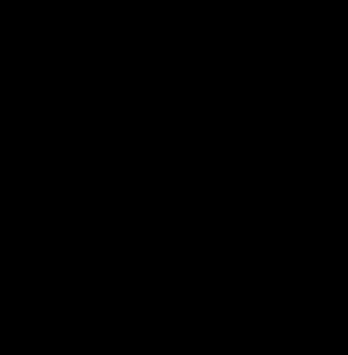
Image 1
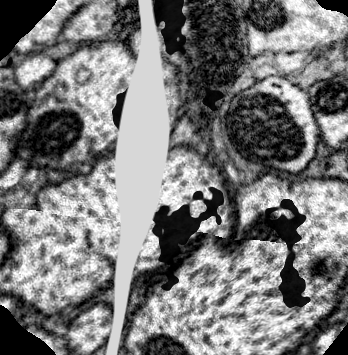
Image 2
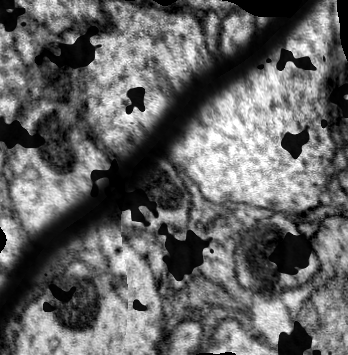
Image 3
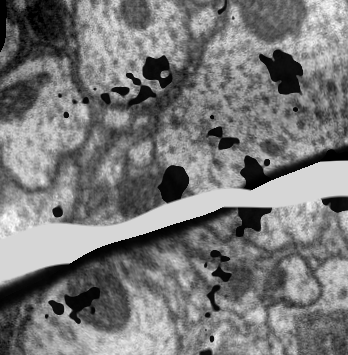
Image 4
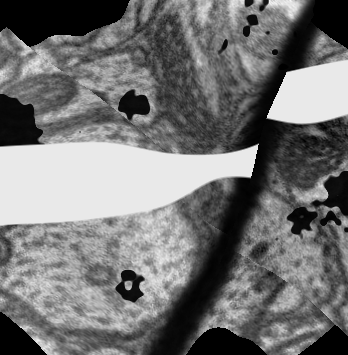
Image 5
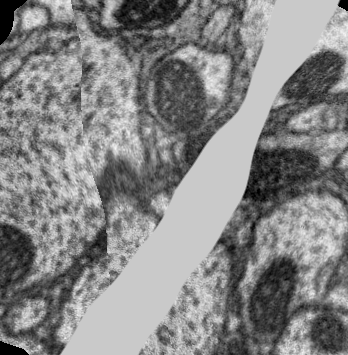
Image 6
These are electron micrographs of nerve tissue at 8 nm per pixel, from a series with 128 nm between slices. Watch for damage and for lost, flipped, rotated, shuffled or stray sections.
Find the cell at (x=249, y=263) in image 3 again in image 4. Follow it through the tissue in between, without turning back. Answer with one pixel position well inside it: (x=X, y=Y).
(x=296, y=284)

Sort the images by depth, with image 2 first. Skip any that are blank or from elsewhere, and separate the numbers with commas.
2, 5, 6, 3, 4

